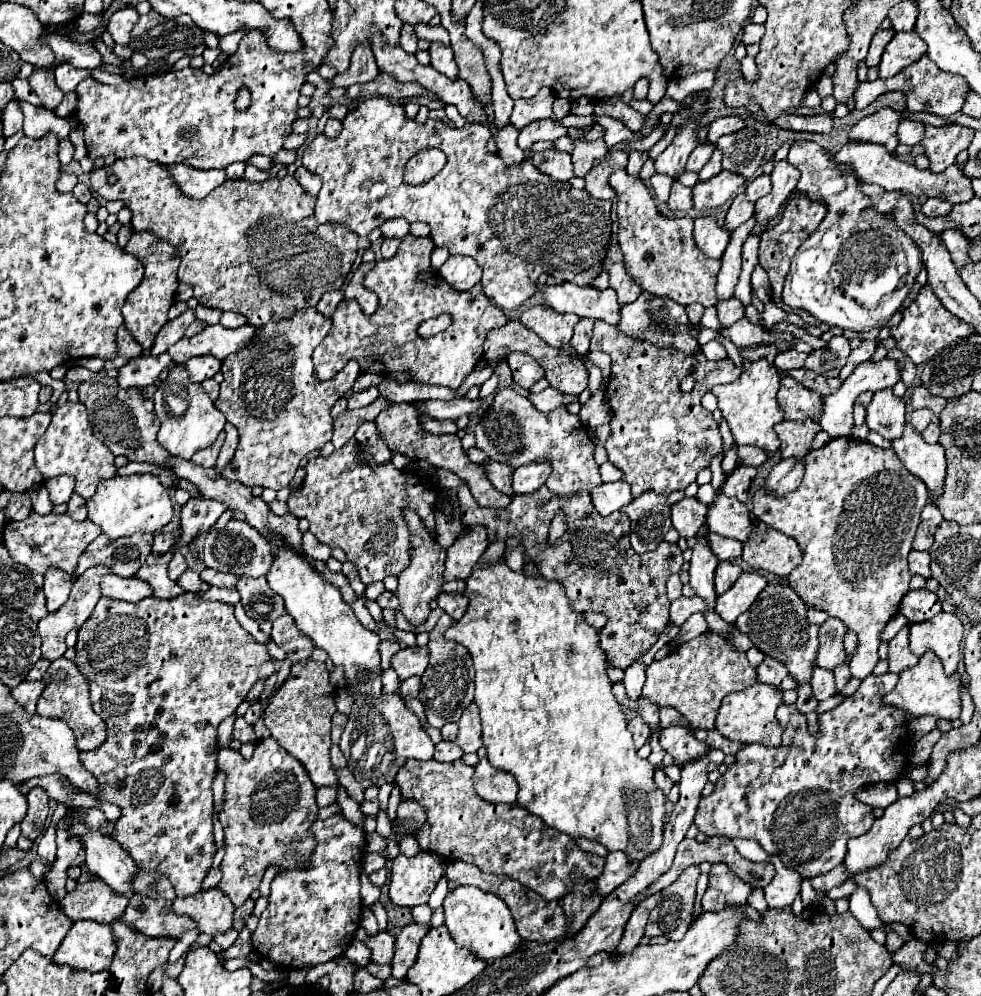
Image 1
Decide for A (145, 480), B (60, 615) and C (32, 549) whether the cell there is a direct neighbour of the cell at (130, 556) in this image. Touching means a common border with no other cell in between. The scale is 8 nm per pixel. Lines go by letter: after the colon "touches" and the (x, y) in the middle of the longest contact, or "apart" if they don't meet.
A: touches (126, 535)
B: touches (92, 567)
C: touches (83, 550)

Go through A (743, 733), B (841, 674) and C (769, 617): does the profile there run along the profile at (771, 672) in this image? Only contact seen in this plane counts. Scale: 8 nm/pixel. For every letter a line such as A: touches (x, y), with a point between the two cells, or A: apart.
A: touches (770, 685)
B: apart
C: touches (785, 667)

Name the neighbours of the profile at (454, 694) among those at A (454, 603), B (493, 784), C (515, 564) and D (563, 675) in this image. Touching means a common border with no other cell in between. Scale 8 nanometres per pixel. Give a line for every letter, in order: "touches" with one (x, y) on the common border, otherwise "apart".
A: touches (449, 616)
B: apart
C: apart
D: touches (467, 651)

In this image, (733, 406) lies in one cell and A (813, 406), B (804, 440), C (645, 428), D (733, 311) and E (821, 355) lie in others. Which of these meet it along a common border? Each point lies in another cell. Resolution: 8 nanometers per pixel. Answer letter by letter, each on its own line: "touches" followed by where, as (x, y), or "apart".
A: touches (776, 395)
B: touches (777, 434)
C: touches (727, 383)
D: apart
E: apart

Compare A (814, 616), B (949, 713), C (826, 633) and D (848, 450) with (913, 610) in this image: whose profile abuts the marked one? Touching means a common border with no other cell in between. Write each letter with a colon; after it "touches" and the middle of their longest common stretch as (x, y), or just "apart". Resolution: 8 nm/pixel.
A: apart
B: apart
C: apart
D: touches (901, 600)

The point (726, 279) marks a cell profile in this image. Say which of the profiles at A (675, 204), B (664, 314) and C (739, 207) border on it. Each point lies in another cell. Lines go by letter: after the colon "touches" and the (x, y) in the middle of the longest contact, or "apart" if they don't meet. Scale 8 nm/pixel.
A: apart
B: apart
C: touches (742, 223)

